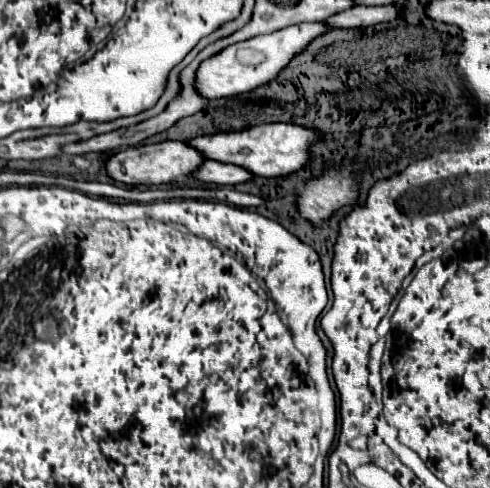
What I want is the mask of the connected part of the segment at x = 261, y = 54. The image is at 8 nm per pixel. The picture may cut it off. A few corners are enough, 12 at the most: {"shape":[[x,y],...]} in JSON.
{"shape":[[324,24],[232,44],[200,64],[206,100],[272,82]]}

